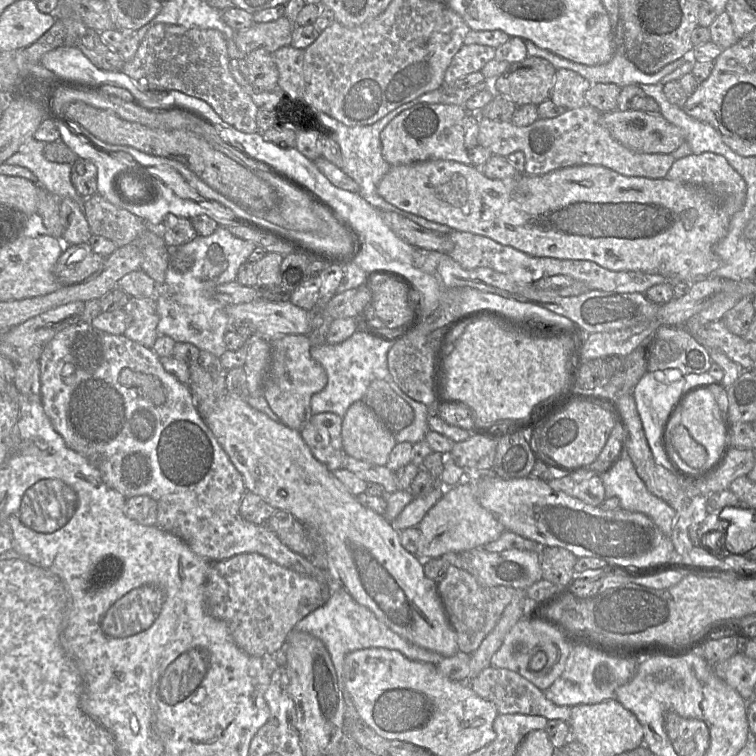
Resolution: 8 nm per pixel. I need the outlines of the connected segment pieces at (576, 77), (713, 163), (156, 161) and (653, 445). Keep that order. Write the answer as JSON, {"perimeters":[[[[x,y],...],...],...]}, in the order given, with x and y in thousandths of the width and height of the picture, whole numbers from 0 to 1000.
{"perimeters":[[[[735,91],[728,131],[745,144],[759,144],[775,139],[774,123],[783,111],[763,95]]],[[[931,201],[925,205],[915,204],[893,212],[880,235],[938,250],[951,262],[955,276],[964,287],[979,279],[987,265],[988,245],[985,238],[963,216],[959,208],[942,201]]],[[[101,168],[115,184],[135,194],[140,201],[165,201],[176,210],[184,221],[193,224],[198,235],[217,242],[228,253],[242,263],[255,265],[258,267],[286,266],[292,270],[295,258],[282,251],[257,228],[243,217],[220,209],[202,208],[171,193],[159,193],[143,190],[116,172]]],[[[857,492],[836,516],[853,577],[866,611],[886,622],[872,587],[874,562],[892,530],[903,517],[906,500],[890,507],[874,507]]]]}

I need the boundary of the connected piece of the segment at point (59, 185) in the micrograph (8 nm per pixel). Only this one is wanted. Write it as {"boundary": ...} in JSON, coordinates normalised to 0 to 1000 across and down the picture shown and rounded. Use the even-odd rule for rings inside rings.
{"boundary":[[[45,183],[40,184],[28,192],[26,196],[7,213],[7,216],[11,218],[22,218],[36,222],[46,231],[48,242],[53,247],[74,259],[78,265],[82,262],[97,265],[111,280],[112,263],[101,254],[94,242],[94,217],[63,213],[58,206],[60,192],[60,189],[49,187]]]}

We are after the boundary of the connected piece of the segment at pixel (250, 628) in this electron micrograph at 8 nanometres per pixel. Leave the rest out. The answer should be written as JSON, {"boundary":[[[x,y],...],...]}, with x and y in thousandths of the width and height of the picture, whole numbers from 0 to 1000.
{"boundary":[[[340,731],[316,733],[280,743],[271,771],[271,803],[296,821],[317,858],[332,868],[361,870],[390,827],[427,802],[439,779],[427,770],[373,750]]]}

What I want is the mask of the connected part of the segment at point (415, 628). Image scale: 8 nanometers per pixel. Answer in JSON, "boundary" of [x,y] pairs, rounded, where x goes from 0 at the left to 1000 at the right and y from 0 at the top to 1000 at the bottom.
{"boundary":[[[298,520],[290,529],[287,537],[278,545],[278,548],[269,553],[272,562],[276,565],[292,591],[296,594],[303,607],[311,616],[311,619],[319,627],[325,648],[335,651],[336,653],[344,656],[352,665],[358,668],[365,675],[376,675],[384,677],[390,685],[393,685],[405,697],[417,698],[427,710],[433,739],[435,742],[435,755],[437,762],[438,755],[440,755],[452,776],[459,780],[459,783],[470,792],[475,799],[485,803],[492,808],[496,815],[513,828],[519,835],[529,840],[532,844],[552,853],[557,857],[574,861],[589,869],[595,869],[602,866],[606,861],[606,852],[603,837],[594,824],[591,812],[589,810],[585,794],[579,784],[578,771],[573,770],[565,765],[560,754],[560,741],[554,739],[550,734],[541,731],[533,725],[529,717],[528,702],[521,697],[520,692],[515,690],[508,683],[504,683],[495,676],[481,671],[472,661],[471,656],[467,655],[442,628],[440,624],[434,622],[434,619],[421,610],[411,599],[409,591],[402,585],[397,570],[382,566],[381,563],[372,560],[372,557],[365,558],[357,554],[348,545],[331,537],[321,524],[307,522]]]}

